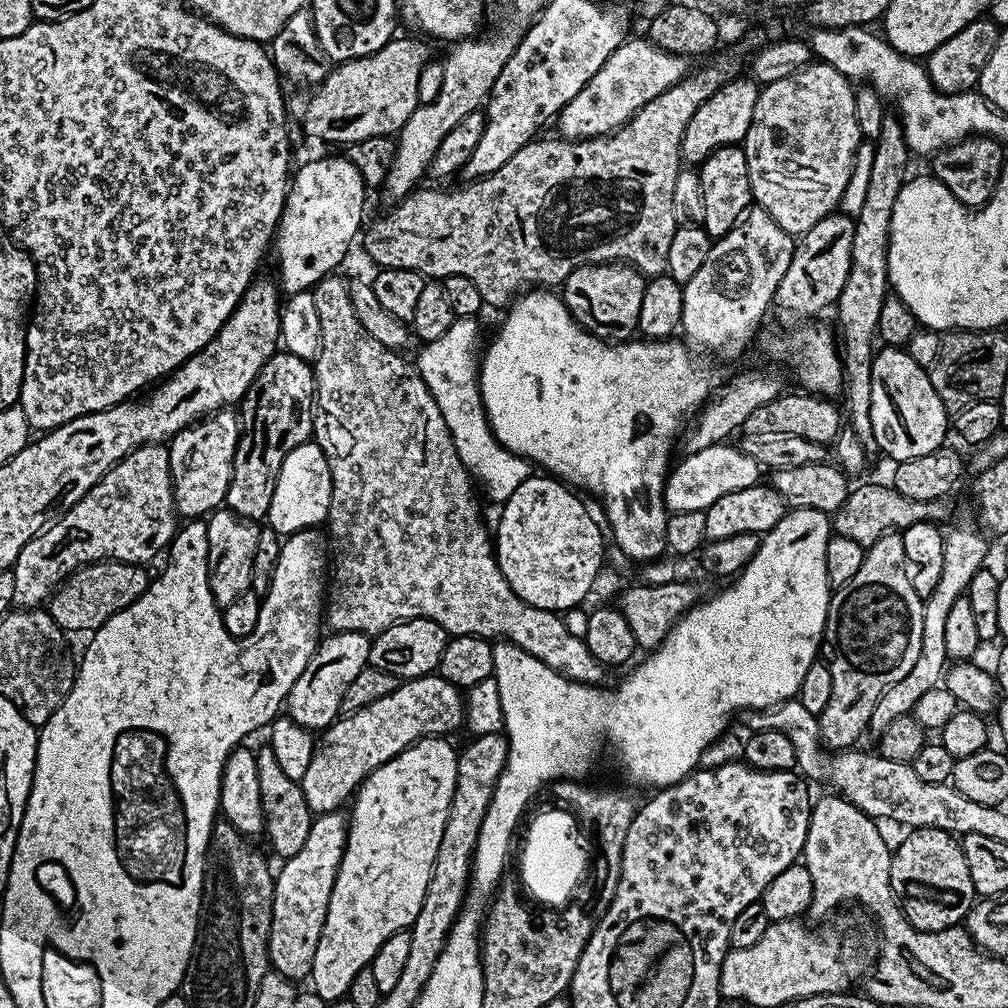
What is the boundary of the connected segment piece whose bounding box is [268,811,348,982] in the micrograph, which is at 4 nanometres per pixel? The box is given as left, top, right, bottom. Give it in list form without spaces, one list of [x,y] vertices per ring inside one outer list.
[[[343,811],[322,812],[313,819],[310,835],[298,854],[287,857],[284,864],[275,873],[274,894],[272,895],[272,925],[268,935],[268,962],[275,971],[281,972],[287,980],[293,982],[307,981],[312,975],[314,966],[314,950],[318,950],[318,938],[322,934],[322,926],[326,922],[326,914],[330,906],[330,894],[334,890],[334,882],[338,878],[338,870],[342,862],[344,847],[348,841],[348,816]]]

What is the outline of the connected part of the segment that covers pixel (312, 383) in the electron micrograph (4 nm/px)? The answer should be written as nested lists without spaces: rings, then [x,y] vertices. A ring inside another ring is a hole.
[[[280,350],[265,362],[238,408],[238,419],[242,427],[232,463],[230,486],[224,496],[227,511],[242,517],[243,520],[253,522],[263,521],[267,517],[270,501],[274,498],[274,486],[278,482],[278,474],[282,470],[282,462],[286,454],[290,454],[290,450],[309,443],[313,439],[315,403],[316,373],[309,361],[298,358],[286,350]]]

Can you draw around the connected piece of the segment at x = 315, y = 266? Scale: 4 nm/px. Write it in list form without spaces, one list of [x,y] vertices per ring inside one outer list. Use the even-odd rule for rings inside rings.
[[[347,155],[308,160],[297,172],[295,169],[284,198],[284,212],[274,233],[276,264],[280,267],[278,284],[285,293],[307,292],[315,288],[321,278],[339,269],[336,267],[343,262],[348,243],[361,235],[365,223],[364,192],[362,174],[358,174],[358,166],[354,166]]]

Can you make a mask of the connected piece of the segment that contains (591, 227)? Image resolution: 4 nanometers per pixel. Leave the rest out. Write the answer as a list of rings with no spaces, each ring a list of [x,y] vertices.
[[[736,48],[730,49],[729,52],[719,52],[717,51],[711,59],[704,62],[709,62],[709,64],[702,65],[697,72],[696,69],[689,71],[683,80],[670,86],[670,90],[658,94],[658,98],[646,102],[646,106],[642,106],[642,110],[638,110],[621,128],[609,132],[606,136],[595,136],[589,140],[565,140],[563,138],[543,140],[543,138],[537,138],[526,146],[522,146],[522,150],[518,150],[518,154],[514,154],[514,158],[510,158],[510,162],[506,162],[506,166],[494,170],[489,176],[481,176],[479,180],[465,183],[463,185],[465,188],[452,188],[449,192],[439,192],[436,188],[421,187],[419,190],[411,192],[403,200],[393,203],[392,209],[385,216],[380,216],[372,225],[370,225],[371,223],[367,225],[362,241],[364,240],[364,248],[368,251],[369,258],[380,268],[414,270],[425,278],[465,276],[470,278],[470,282],[474,282],[474,286],[478,286],[478,294],[482,294],[484,303],[489,309],[492,307],[501,308],[501,310],[507,309],[517,297],[537,286],[563,285],[564,279],[584,264],[623,262],[631,264],[646,278],[665,275],[670,254],[670,238],[674,238],[674,230],[678,227],[674,218],[674,182],[682,167],[680,155],[682,134],[686,134],[686,126],[690,126],[690,118],[694,118],[694,110],[698,110],[698,106],[702,106],[702,102],[706,102],[706,98],[710,98],[710,94],[714,94],[722,86],[737,79],[741,73],[739,72],[740,66],[743,62],[745,65],[746,62],[740,57],[740,52]]]

